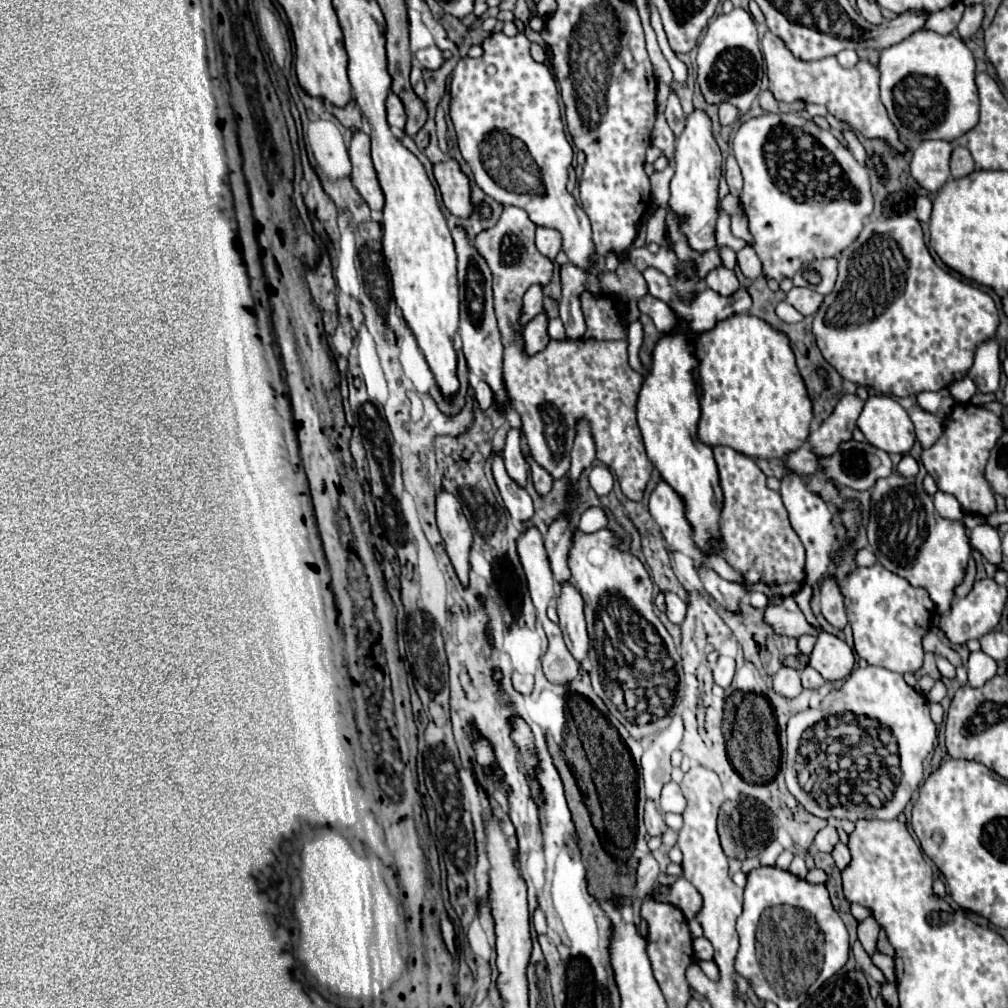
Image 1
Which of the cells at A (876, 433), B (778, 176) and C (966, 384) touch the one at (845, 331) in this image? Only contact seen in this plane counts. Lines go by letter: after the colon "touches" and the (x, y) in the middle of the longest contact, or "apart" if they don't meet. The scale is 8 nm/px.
A: touches (887, 395)
B: touches (855, 239)
C: touches (956, 380)

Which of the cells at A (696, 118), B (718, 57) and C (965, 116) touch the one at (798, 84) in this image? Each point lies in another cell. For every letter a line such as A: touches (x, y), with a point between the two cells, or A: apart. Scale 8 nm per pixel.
A: apart
B: touches (762, 54)
C: touches (887, 111)

